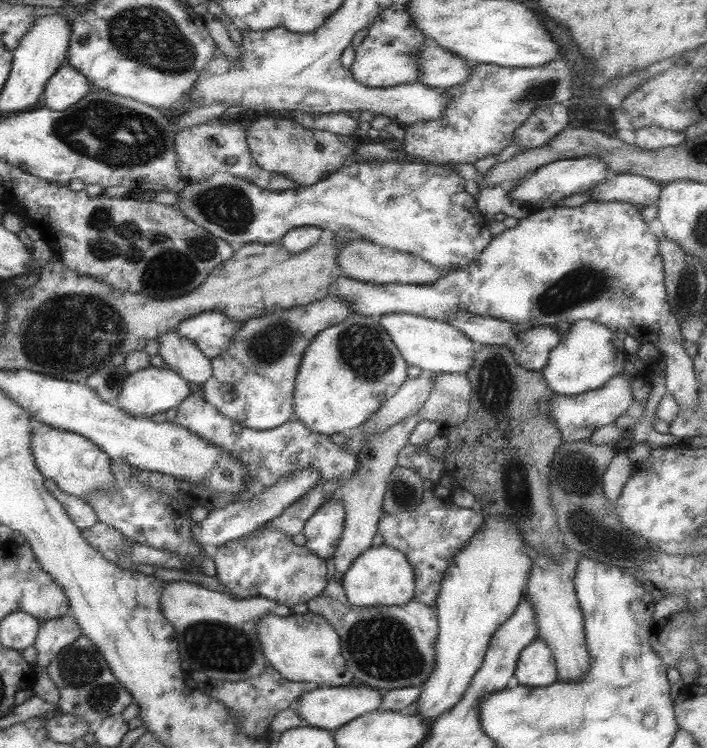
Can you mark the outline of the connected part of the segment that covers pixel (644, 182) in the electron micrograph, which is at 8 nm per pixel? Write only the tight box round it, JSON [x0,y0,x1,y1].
[590,173,662,208]

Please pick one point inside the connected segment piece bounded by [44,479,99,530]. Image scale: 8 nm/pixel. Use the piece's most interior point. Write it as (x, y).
(83, 516)

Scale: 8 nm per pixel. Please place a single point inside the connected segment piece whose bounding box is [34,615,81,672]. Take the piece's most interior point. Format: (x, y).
(53, 635)

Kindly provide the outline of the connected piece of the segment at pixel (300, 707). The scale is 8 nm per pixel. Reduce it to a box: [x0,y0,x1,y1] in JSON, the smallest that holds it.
[293,684,382,732]

